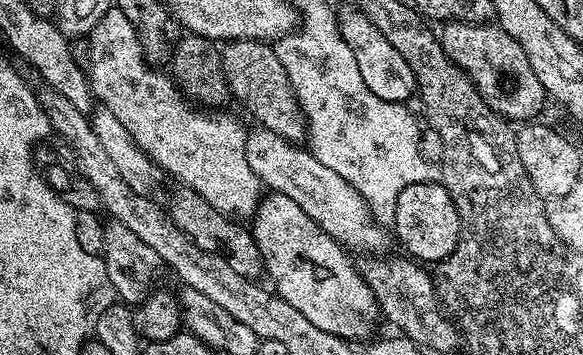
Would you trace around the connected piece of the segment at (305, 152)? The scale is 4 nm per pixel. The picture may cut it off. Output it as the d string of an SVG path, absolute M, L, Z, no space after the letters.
M263 128L253 129L248 136L248 159L250 168L269 191L290 196L310 220L318 224L335 242L349 251L364 251L370 256L380 256L385 253L390 242L390 234L385 227L373 218L370 208L362 196L338 172L326 168L322 160L312 155L311 150L303 145L287 142L282 136Z

